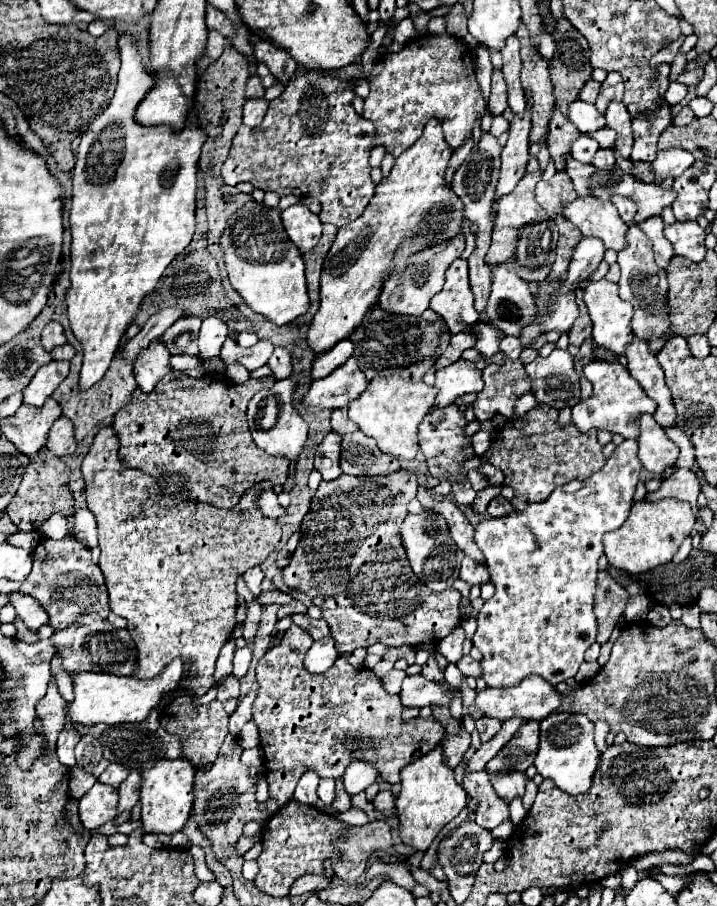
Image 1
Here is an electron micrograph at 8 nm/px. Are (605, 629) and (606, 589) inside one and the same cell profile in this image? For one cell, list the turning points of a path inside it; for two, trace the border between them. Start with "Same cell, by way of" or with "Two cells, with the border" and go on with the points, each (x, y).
Same cell, by way of (605, 609)

